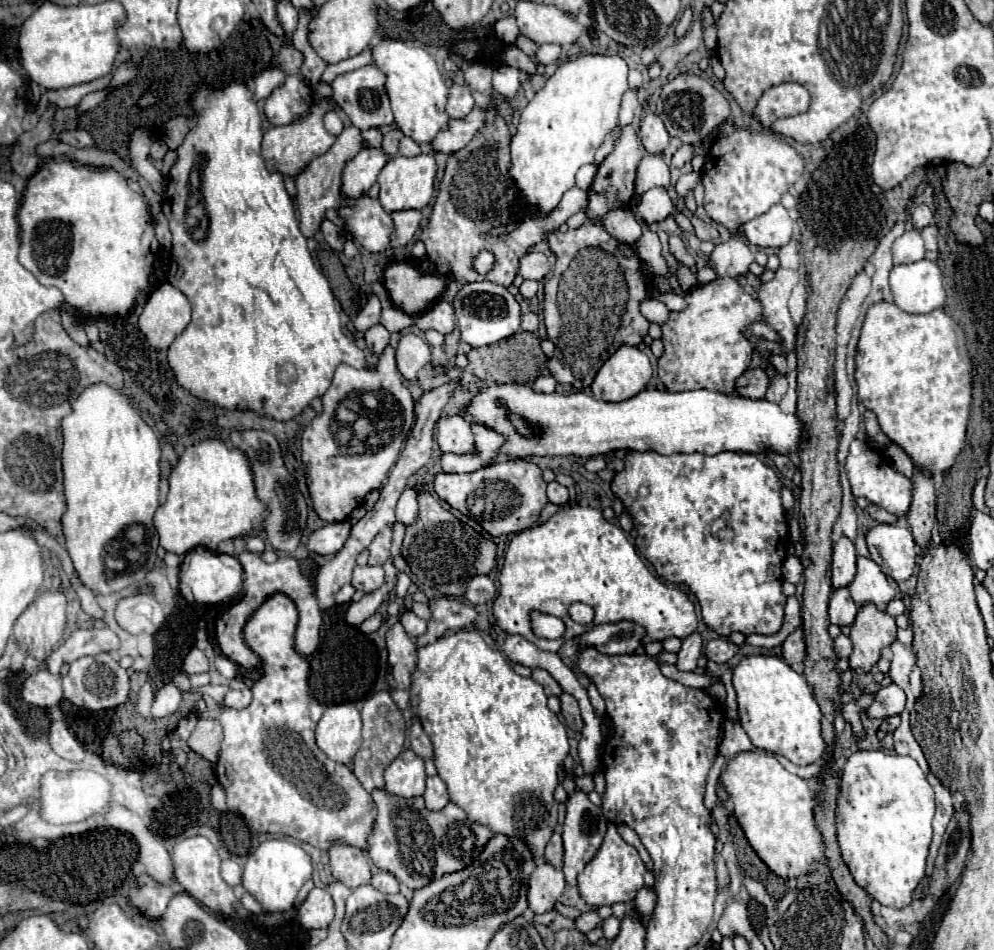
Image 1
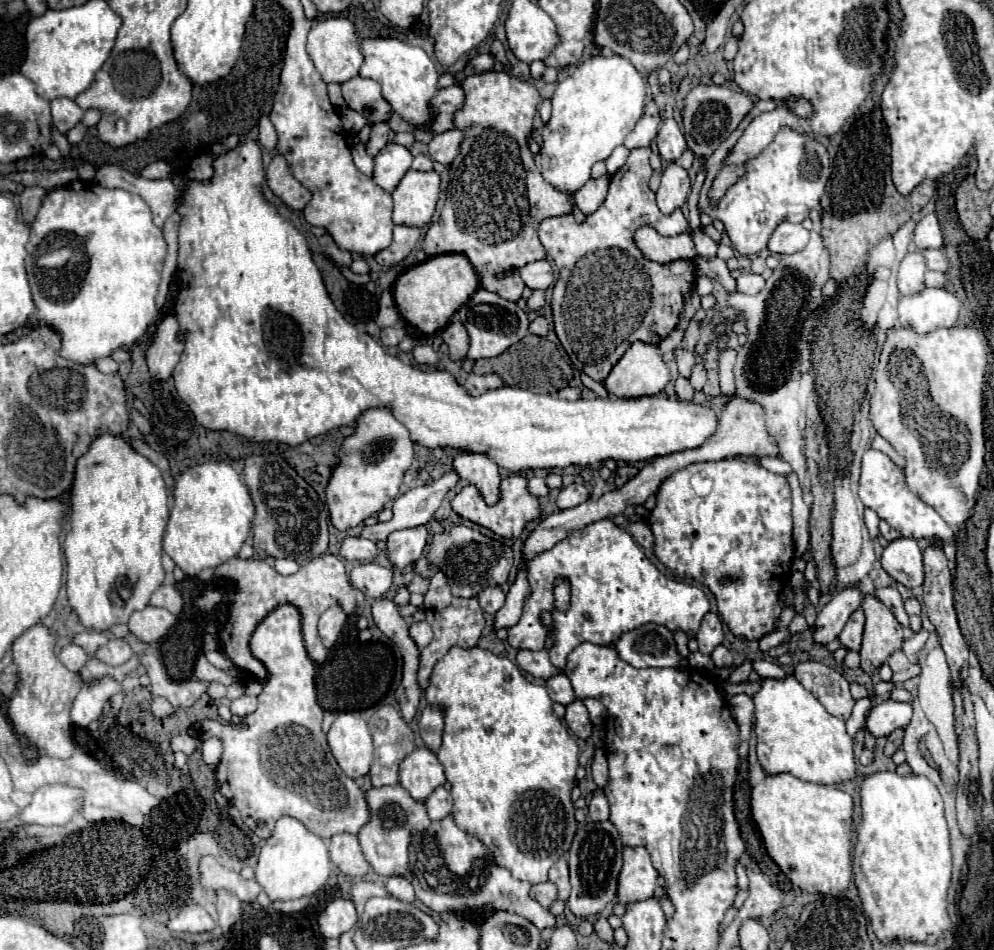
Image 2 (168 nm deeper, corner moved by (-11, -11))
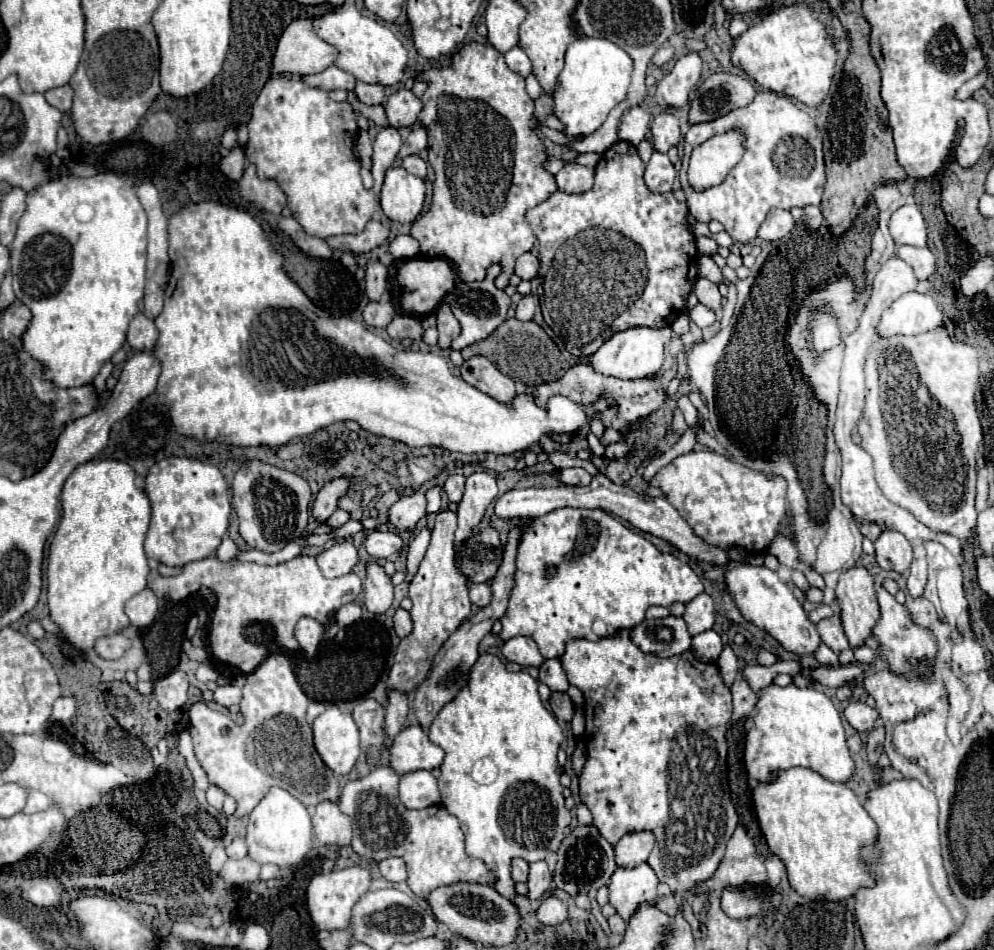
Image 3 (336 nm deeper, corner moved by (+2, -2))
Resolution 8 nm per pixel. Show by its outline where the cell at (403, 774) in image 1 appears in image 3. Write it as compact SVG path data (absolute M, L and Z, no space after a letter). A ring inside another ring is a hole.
M419 724L403 728L391 746L391 768L397 774L407 774L411 770L433 770L441 766L443 758L443 748L433 744Z

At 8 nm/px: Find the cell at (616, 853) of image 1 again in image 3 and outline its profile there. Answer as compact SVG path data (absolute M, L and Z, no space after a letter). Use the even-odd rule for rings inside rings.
M643 830L643 832L633 832L633 834L625 834L617 846L615 846L615 860L619 866L639 866L639 862L647 862L651 850L653 850L653 844L655 844L655 836L653 832L649 830Z

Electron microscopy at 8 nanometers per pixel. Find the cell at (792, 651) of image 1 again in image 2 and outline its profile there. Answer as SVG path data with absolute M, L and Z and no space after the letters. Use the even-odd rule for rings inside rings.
M854 583L834 593L832 599L822 607L822 611L816 617L814 633L812 633L814 643L826 647L830 641L834 641L840 635L842 627L846 625L848 617L858 607L862 607L862 601L864 601L864 593L860 589L860 583Z

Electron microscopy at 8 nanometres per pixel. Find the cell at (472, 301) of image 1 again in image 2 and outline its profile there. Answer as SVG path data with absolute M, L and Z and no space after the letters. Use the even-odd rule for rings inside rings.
M478 287L478 291L458 309L456 317L460 319L460 323L464 323L470 335L470 351L468 351L470 359L502 355L510 345L518 343L528 335L528 325L530 325L526 313L516 303L502 299L500 295L490 293L482 287Z

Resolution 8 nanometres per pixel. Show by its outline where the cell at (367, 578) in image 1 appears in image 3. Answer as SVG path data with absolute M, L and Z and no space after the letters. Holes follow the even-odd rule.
M337 542L331 548L319 552L315 558L323 576L327 578L337 578L337 576L347 574L359 562L357 548L351 542Z

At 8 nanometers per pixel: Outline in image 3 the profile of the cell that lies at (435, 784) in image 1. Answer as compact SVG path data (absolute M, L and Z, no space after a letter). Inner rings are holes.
M415 770L399 776L399 798L407 808L427 808L441 802L437 780L429 770Z

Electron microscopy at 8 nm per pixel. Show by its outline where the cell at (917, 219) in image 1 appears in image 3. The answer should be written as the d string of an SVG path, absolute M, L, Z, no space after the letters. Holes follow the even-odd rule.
M905 204L893 212L889 220L889 232L897 244L925 246L927 242L927 226L915 204Z

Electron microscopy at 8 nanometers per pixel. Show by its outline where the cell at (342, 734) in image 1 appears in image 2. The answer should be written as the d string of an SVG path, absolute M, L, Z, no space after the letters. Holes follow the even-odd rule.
M358 711L340 713L328 731L328 745L340 769L352 777L364 777L372 765L372 737Z

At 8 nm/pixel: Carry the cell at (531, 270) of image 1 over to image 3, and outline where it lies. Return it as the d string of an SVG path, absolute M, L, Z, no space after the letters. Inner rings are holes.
M527 252L527 254L521 254L517 258L517 264L515 264L515 274L521 278L521 280L533 280L539 272L539 260Z

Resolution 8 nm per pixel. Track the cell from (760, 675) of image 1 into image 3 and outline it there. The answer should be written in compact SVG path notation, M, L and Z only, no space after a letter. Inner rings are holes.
M771 684L757 702L759 714L745 740L745 768L757 782L771 782L777 770L795 766L811 768L831 782L847 782L855 774L855 762L847 750L845 730L833 702L817 688L781 688Z

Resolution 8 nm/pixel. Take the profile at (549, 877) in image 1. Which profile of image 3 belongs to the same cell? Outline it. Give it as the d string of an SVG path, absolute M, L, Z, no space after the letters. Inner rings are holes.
M513 858L513 862L511 862L511 878L515 882L527 882L527 870L529 870L529 864L523 858Z

